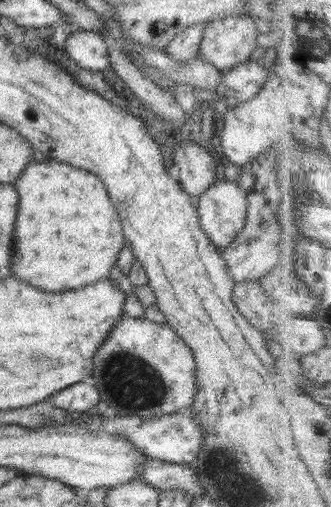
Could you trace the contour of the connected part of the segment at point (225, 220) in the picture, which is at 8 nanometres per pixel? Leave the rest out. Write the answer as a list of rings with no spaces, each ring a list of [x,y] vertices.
[[[229,180],[213,183],[199,197],[196,208],[201,229],[211,243],[226,248],[243,229],[248,202],[238,183]]]

